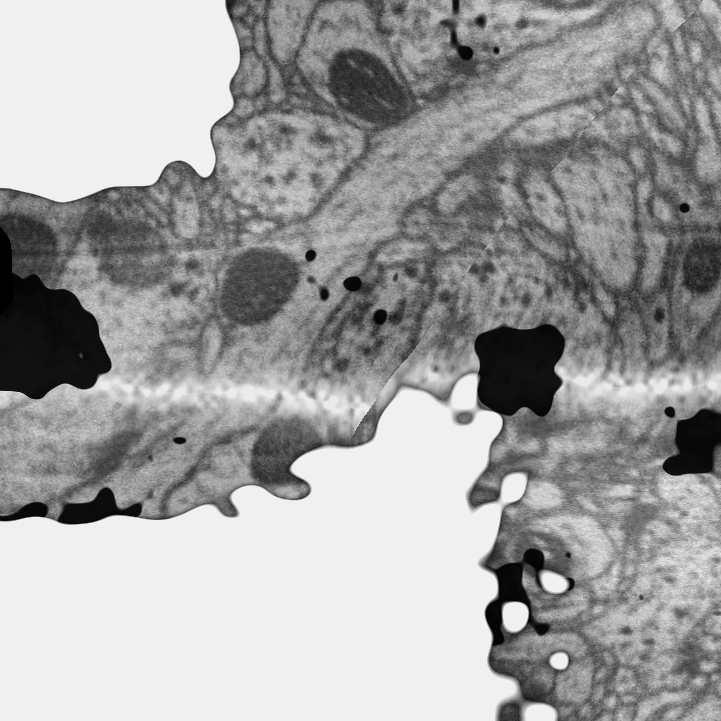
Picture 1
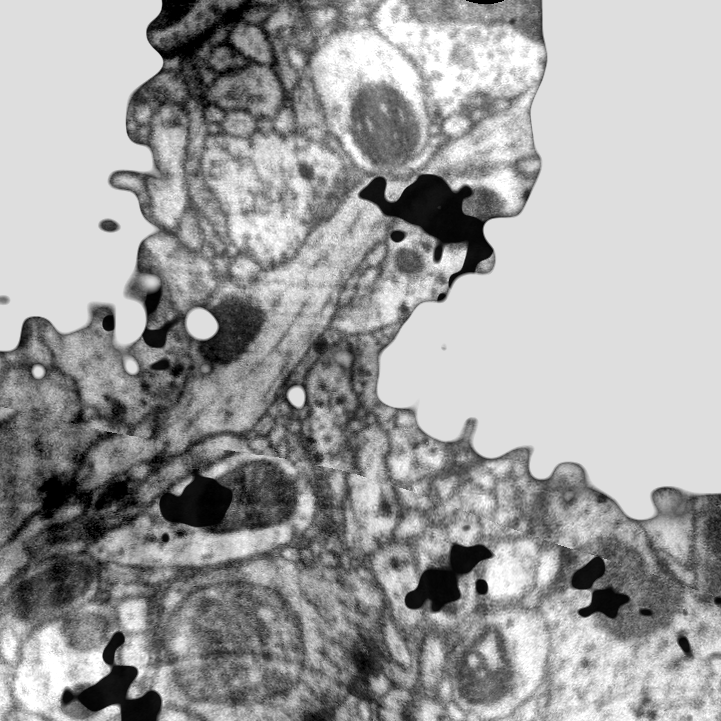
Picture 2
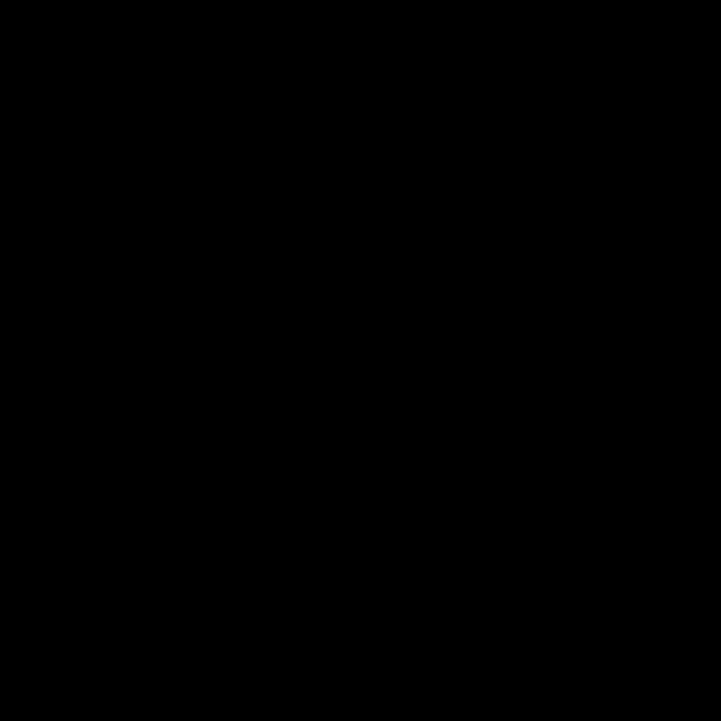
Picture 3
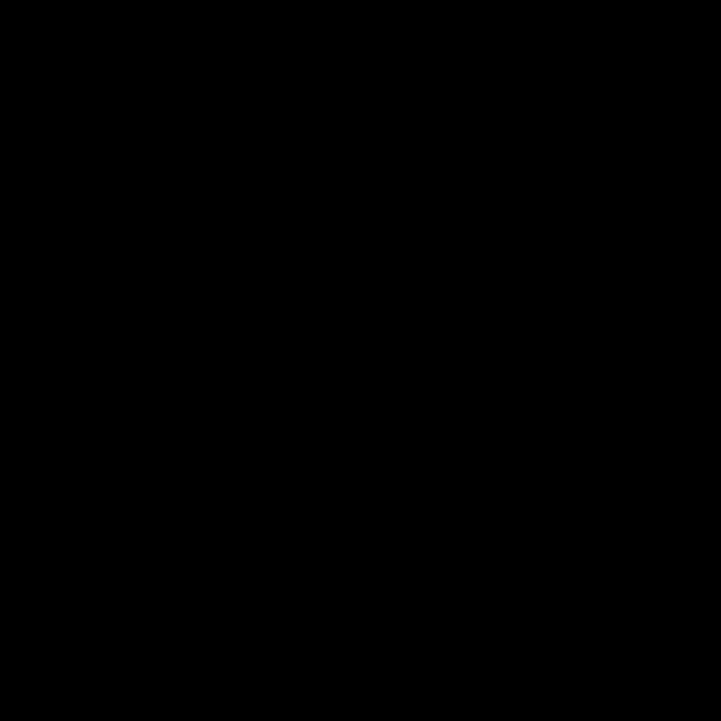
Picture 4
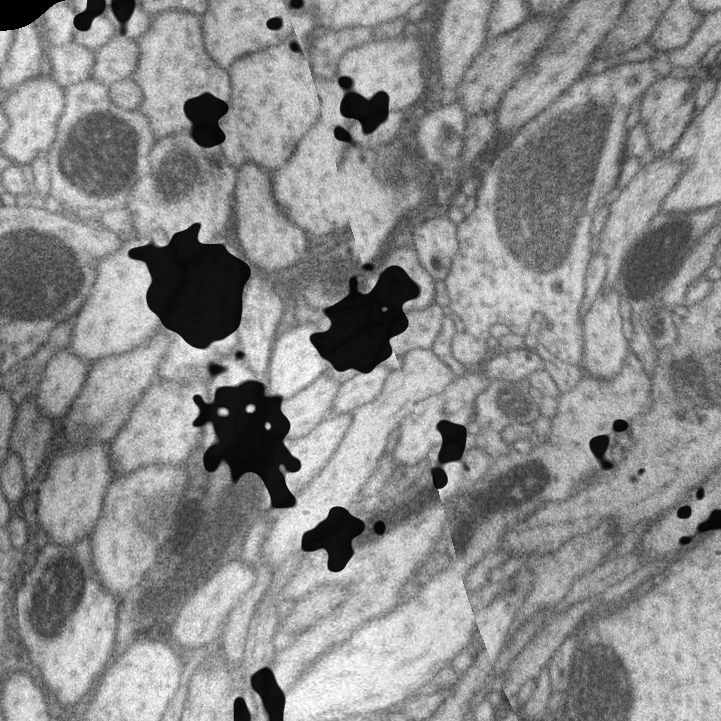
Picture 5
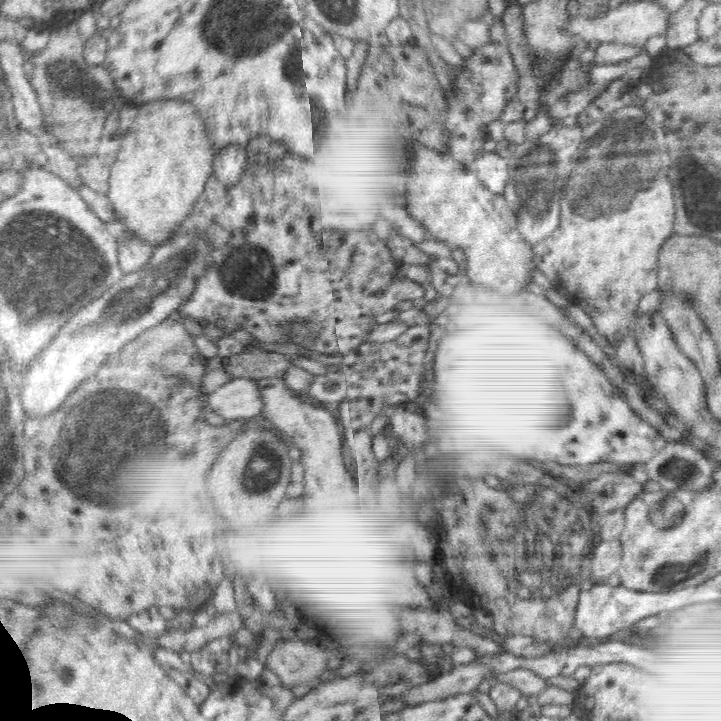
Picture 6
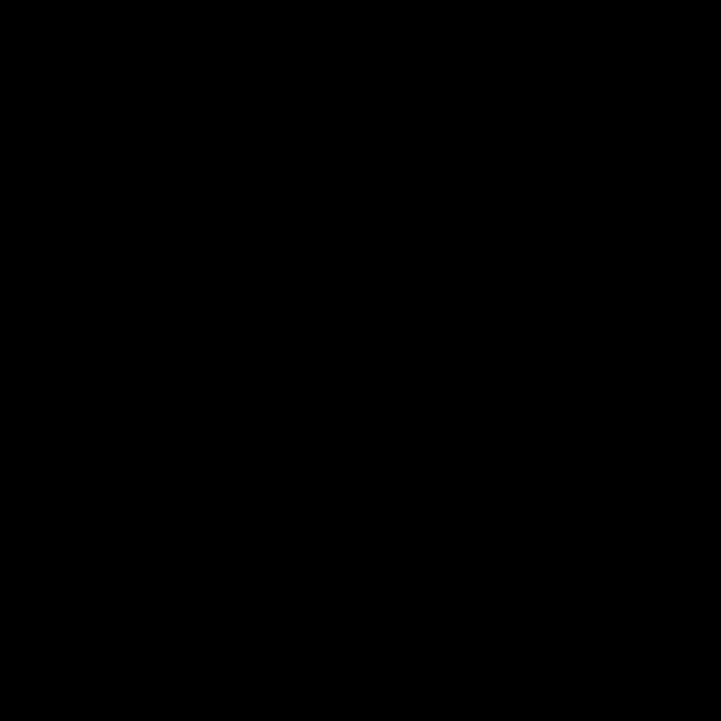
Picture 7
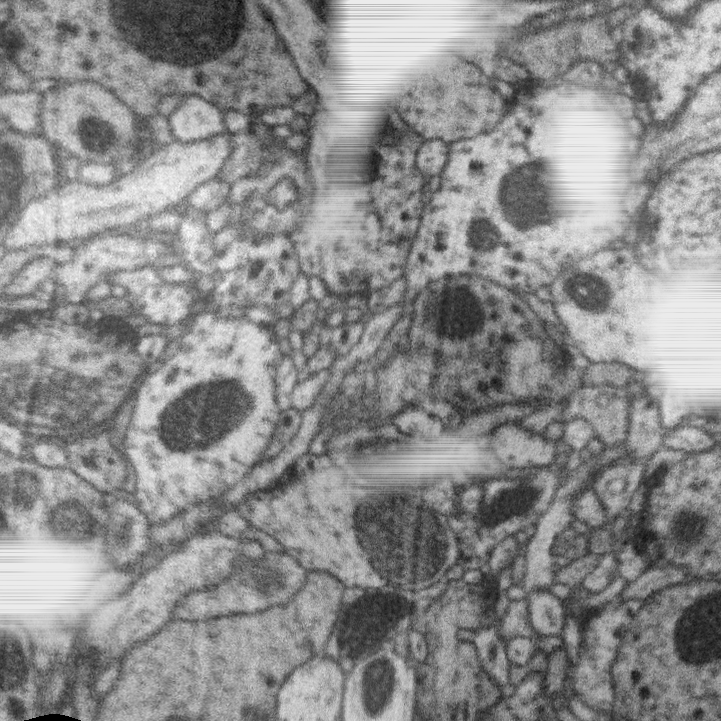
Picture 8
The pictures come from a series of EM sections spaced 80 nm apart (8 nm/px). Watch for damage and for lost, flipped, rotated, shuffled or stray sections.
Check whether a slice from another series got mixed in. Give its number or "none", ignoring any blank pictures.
5

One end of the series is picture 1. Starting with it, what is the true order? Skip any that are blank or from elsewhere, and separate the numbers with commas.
1, 2, 6, 8

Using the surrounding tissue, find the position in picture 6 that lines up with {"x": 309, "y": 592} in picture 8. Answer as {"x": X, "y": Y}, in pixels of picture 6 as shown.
{"x": 685, "y": 266}

